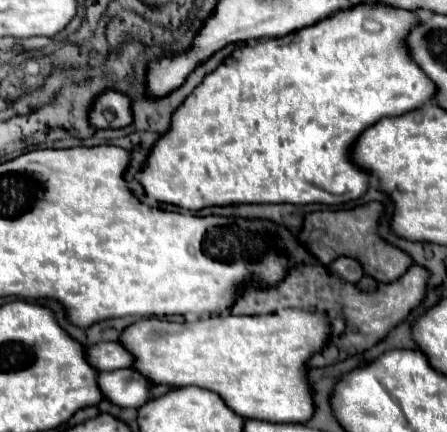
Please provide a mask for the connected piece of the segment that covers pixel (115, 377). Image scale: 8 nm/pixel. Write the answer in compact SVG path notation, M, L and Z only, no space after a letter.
M116 369L112 373L100 373L96 381L100 385L100 393L104 393L104 399L120 407L144 405L148 401L148 391L152 387L152 383L148 383L134 369Z

